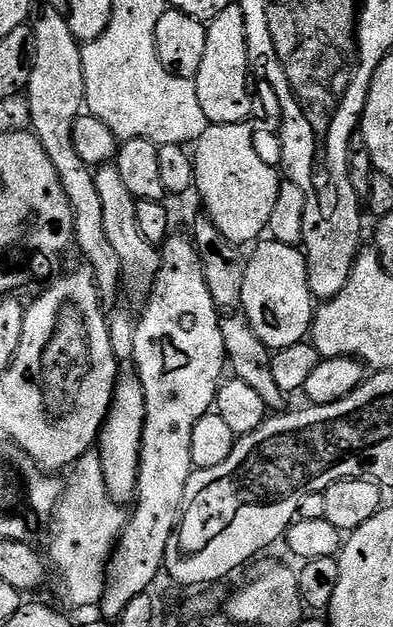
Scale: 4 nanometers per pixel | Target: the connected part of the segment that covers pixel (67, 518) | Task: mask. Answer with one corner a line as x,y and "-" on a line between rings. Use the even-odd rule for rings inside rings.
98,451
87,452
80,460
76,460
71,474
71,481
66,481
65,491
59,497
59,504
55,507
53,517
55,537
51,540
52,561
50,560
50,563
52,565
55,563
59,567
59,588
63,591
64,602
71,608
91,608
94,604
96,607
103,603
103,595
107,590
108,565
127,525
129,512
124,505
113,502
113,498
109,498
105,490
105,474
101,468

